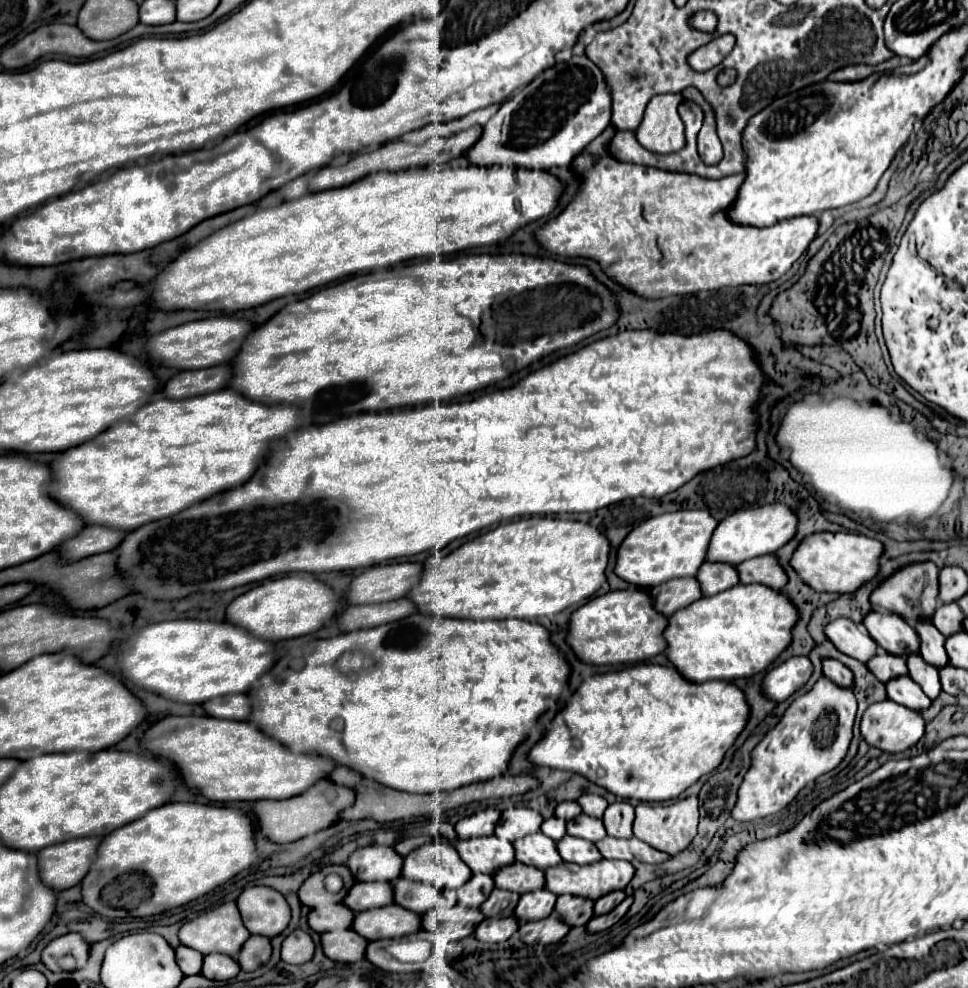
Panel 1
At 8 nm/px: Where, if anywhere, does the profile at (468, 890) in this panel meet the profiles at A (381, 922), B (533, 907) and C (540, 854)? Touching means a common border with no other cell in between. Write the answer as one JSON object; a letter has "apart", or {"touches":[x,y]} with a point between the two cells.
{"A":"apart","B":"apart","C":"apart"}

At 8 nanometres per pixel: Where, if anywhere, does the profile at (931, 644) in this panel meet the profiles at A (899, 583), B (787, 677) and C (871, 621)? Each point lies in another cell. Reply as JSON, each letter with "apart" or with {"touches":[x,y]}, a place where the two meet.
{"A":{"touches":[922,618]},"B":"apart","C":{"touches":[918,638]}}

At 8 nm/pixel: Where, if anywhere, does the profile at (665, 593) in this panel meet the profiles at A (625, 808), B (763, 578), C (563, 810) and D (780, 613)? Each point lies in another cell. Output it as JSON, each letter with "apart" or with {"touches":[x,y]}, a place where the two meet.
{"A":"apart","B":"apart","C":"apart","D":{"touches":[685,607]}}

